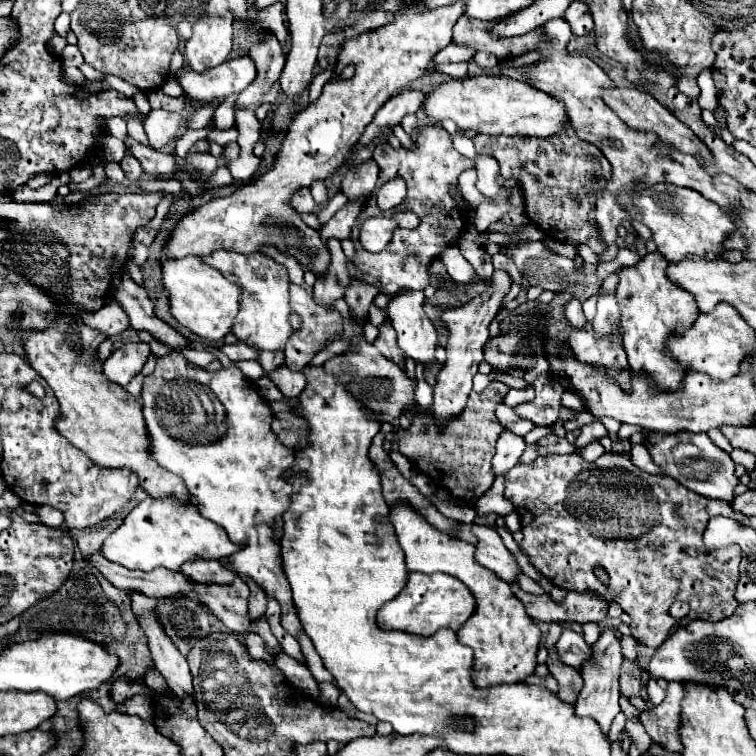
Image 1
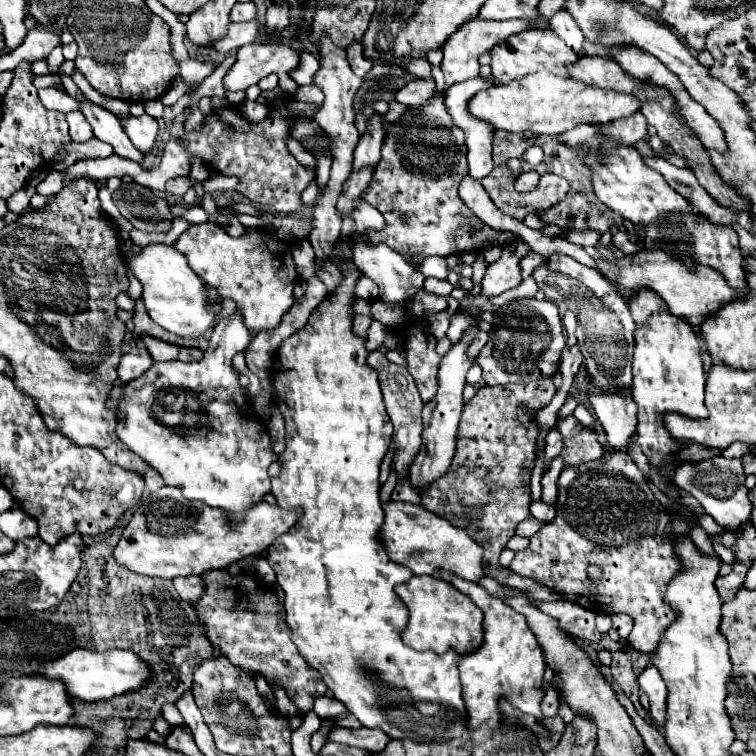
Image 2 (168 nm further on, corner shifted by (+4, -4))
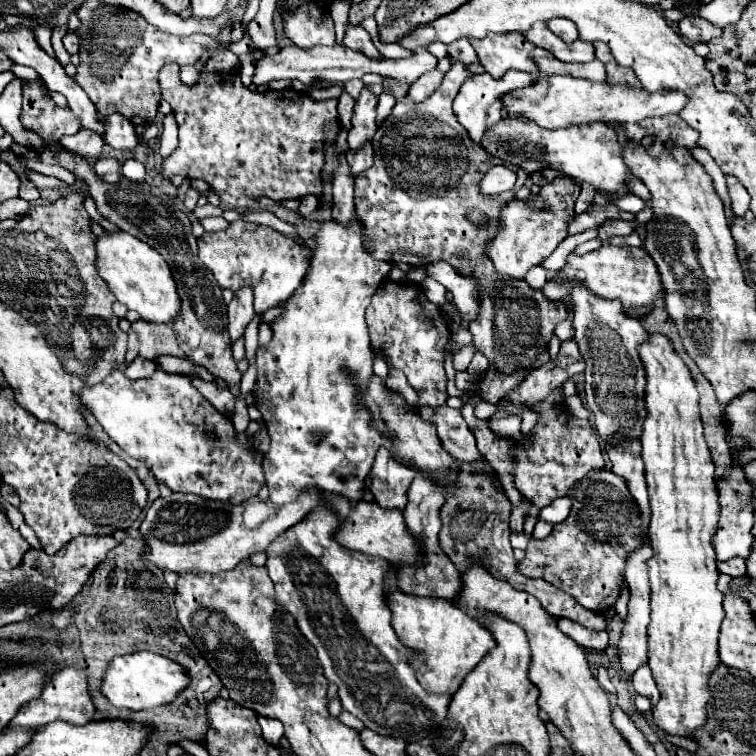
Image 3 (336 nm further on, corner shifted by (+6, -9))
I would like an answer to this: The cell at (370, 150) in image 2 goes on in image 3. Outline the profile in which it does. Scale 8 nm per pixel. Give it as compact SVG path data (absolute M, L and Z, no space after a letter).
M363 88L359 98L355 100L355 108L353 108L353 126L349 130L349 148L357 150L365 140L371 140L375 130L377 130L377 122L375 122L375 106L377 106L377 96L369 90Z

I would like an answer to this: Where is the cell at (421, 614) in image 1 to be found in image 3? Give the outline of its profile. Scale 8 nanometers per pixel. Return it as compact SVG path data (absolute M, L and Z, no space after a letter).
M397 590L387 598L387 606L393 612L393 630L397 638L401 638L407 648L413 648L413 652L419 652L419 656L409 660L409 664L417 672L417 682L431 694L453 696L467 672L471 672L495 646L495 638L489 630L461 612L451 600L419 598Z

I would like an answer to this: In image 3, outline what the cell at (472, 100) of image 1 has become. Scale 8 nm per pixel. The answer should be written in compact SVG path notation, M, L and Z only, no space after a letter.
M543 76L535 86L515 90L505 96L503 112L507 116L525 116L527 120L537 122L543 128L555 130L571 124L591 124L591 122L641 122L649 116L679 114L685 108L685 94L677 90L659 90L647 92L643 88L625 86L625 84L607 84L607 82L589 82L573 76Z

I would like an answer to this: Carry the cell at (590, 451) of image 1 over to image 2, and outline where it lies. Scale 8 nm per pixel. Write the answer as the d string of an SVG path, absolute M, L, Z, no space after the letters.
M585 427L579 435L565 439L565 449L561 455L565 459L565 465L581 465L581 463L603 457L603 453L605 451L603 451L603 445L599 443L597 435Z

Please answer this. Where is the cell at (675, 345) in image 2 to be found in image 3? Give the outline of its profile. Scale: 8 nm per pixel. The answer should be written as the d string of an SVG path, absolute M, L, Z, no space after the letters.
M651 334L639 354L647 372L645 406L649 412L643 422L641 454L653 512L649 524L653 556L647 562L651 582L647 664L661 692L659 702L653 706L653 716L663 732L691 738L707 718L707 680L719 664L717 640L725 618L711 544L719 520L717 486L713 480L715 466L703 438L697 386L685 362L661 334Z

